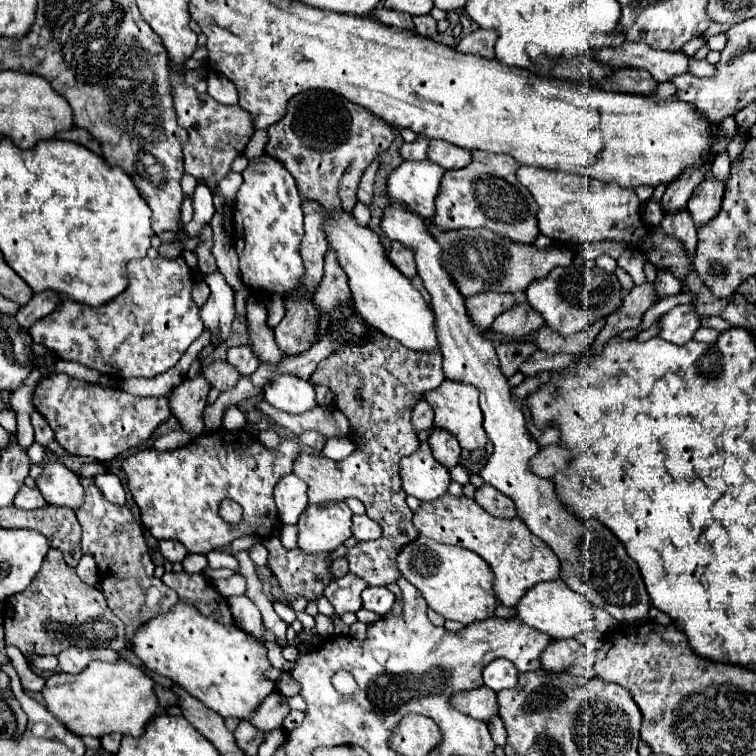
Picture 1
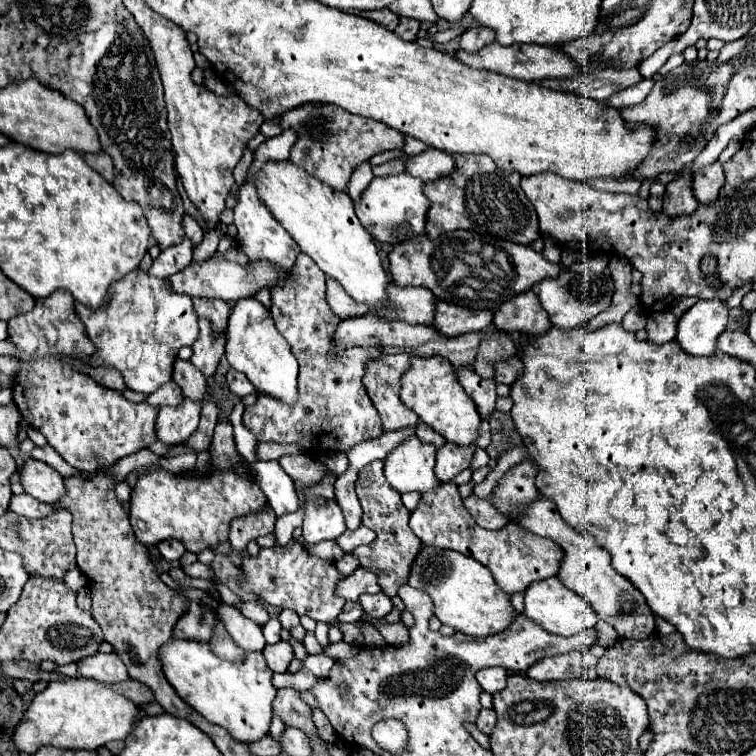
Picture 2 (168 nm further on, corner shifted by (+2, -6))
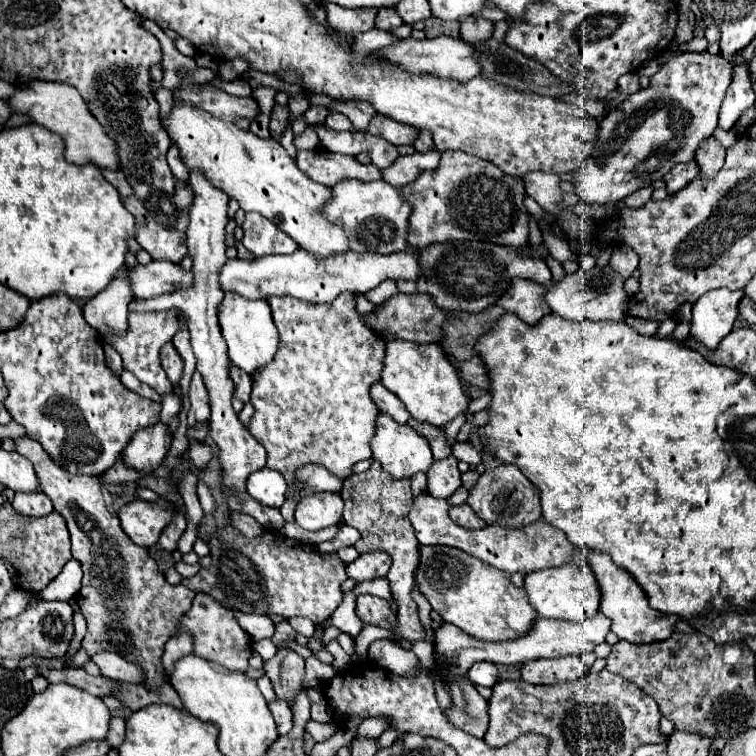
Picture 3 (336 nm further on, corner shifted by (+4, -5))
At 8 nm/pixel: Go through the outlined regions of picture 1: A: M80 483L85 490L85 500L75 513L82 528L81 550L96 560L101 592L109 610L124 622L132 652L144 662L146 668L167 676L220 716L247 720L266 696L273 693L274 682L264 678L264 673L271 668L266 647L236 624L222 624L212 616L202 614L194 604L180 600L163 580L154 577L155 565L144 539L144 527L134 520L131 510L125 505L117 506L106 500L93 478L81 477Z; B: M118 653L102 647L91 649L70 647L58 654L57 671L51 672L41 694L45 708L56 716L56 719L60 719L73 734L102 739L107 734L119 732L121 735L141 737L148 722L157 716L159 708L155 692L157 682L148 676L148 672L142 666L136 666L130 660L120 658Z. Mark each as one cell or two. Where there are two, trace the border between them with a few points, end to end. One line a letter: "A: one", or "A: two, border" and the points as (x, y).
A: two, border (179, 599), (168, 611), (152, 616), (144, 621), (131, 636), (130, 643)
B: two, border (119, 657), (113, 661), (94, 659), (75, 674), (56, 672)

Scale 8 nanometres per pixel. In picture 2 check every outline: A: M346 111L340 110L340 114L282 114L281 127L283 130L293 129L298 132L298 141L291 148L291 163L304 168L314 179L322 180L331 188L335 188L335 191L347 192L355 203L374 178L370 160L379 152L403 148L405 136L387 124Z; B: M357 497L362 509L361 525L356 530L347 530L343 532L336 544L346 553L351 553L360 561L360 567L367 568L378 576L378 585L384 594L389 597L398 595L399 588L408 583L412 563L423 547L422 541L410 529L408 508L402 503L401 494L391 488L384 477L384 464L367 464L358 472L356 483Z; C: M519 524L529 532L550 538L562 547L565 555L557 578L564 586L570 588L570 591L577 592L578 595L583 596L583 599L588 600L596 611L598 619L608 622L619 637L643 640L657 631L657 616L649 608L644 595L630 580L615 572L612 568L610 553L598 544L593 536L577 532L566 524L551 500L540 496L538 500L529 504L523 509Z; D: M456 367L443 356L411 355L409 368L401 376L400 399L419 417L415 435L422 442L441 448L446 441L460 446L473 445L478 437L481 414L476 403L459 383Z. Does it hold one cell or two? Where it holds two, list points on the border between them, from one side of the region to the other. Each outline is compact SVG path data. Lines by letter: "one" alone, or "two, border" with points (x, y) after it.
A: two, border (369, 161), (366, 159), (351, 173), (347, 181), (347, 191)
B: two, border (361, 525), (369, 527), (375, 533), (375, 537), (371, 542), (360, 544), (350, 552)
C: one
D: two, border (419, 421), (427, 423), (447, 440)

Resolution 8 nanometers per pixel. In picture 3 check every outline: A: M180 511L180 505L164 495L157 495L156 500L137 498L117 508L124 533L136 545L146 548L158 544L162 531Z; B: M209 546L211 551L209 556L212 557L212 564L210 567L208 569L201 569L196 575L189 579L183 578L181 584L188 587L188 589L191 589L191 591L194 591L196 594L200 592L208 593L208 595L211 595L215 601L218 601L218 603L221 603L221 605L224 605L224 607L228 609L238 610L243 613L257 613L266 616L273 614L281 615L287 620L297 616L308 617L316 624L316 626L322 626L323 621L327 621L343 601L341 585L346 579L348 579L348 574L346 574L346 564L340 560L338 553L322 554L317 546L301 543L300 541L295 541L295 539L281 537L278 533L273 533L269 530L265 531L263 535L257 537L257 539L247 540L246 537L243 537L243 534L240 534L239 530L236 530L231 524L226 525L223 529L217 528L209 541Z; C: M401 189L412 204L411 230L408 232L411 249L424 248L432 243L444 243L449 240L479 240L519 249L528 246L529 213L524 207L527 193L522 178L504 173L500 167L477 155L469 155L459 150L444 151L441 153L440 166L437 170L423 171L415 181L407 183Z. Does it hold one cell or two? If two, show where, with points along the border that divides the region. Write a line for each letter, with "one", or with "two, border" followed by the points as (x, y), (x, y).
A: one
B: one
C: one

